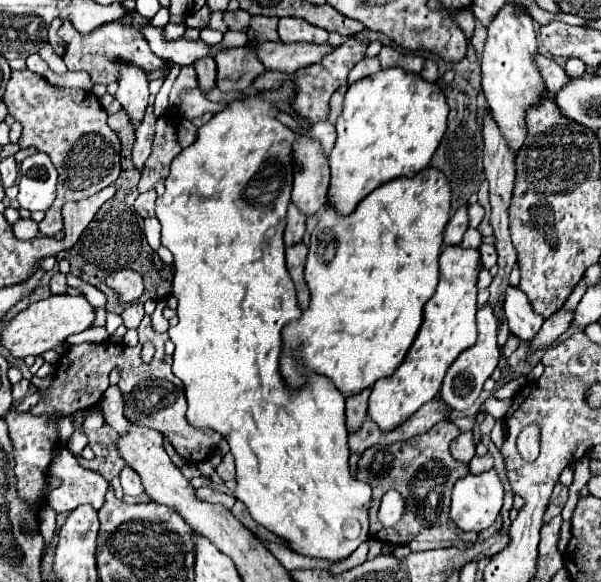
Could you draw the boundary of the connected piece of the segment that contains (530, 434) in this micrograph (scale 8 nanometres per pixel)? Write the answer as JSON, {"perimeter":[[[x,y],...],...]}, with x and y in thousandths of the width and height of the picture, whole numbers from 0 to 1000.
{"perimeter":[[[889,730],[872,734],[872,741],[862,747],[859,765],[862,765],[862,775],[865,775],[872,792],[889,792],[895,785],[895,775],[899,775],[895,734],[889,734]]]}

